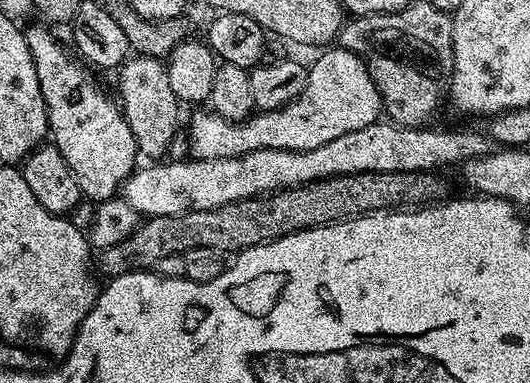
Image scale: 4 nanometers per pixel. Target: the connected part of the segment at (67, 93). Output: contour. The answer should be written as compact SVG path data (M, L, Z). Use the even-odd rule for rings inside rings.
M39 24L27 26L24 38L32 52L34 71L38 71L51 144L56 145L58 151L62 151L62 159L70 163L81 194L93 203L108 201L121 192L124 180L137 168L136 140L119 104L92 82L93 74L73 56L69 46L64 46L47 24Z

